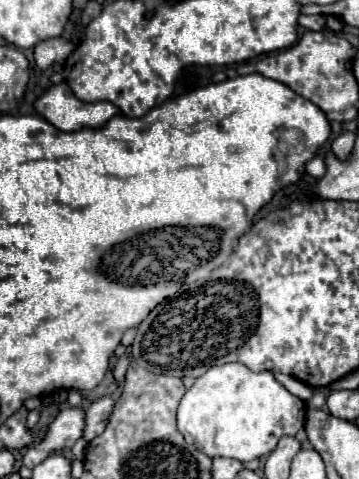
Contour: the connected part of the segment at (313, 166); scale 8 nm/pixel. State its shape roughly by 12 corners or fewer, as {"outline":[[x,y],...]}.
{"outline":[[320,156],[306,164],[306,172],[314,178],[326,174],[326,164]]}

